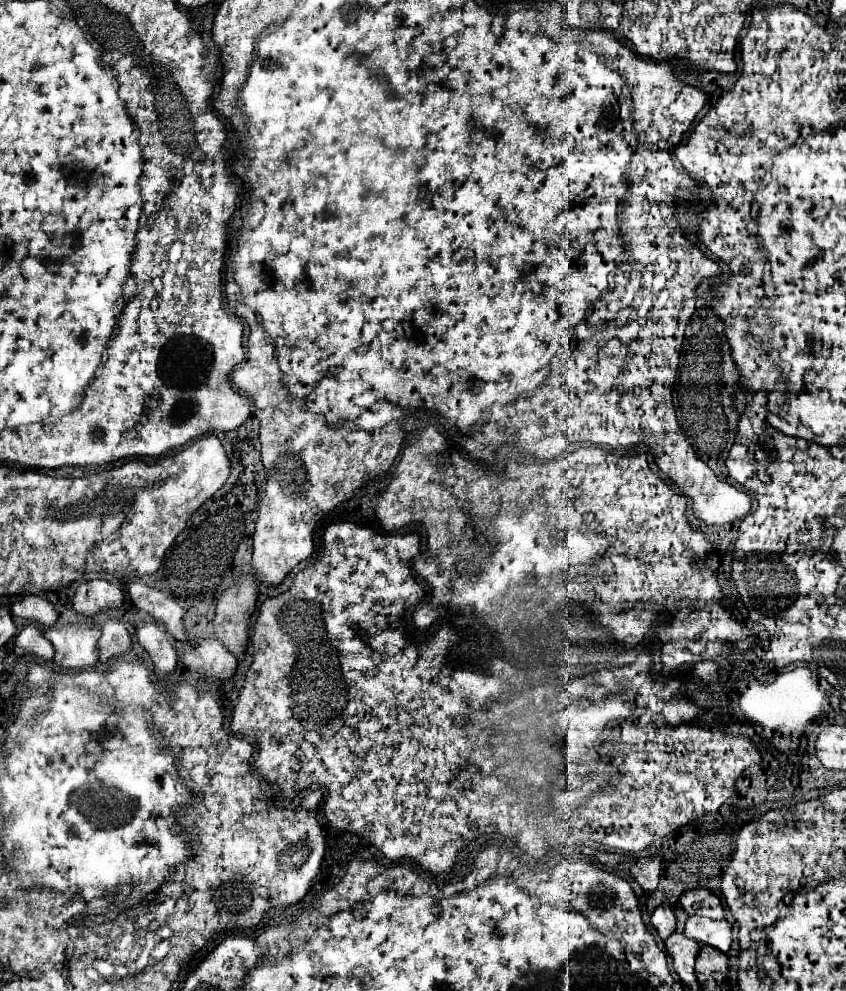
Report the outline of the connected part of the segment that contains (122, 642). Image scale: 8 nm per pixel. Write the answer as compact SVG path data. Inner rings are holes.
M111 617L101 625L101 637L97 641L99 661L105 663L111 657L123 655L131 649L131 637L127 625L119 617Z

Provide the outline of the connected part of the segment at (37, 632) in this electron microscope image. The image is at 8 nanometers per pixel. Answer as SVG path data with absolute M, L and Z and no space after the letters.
M33 623L25 625L21 629L21 633L15 637L15 655L17 657L23 657L23 655L35 655L35 657L41 657L45 661L53 659L53 647L51 643L43 637L41 629Z

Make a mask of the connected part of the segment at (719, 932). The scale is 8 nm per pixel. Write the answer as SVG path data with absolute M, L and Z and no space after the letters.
M691 915L685 923L683 933L687 937L693 937L705 945L711 945L711 947L727 953L731 947L731 929L733 929L733 925L727 919L715 921L715 919Z

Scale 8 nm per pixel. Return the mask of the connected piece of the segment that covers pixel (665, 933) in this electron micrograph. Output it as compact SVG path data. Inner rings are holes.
M669 901L661 903L653 915L651 915L651 925L655 927L655 931L659 933L661 939L667 939L671 933L675 933L675 927L677 927L677 919L673 915L673 907Z

